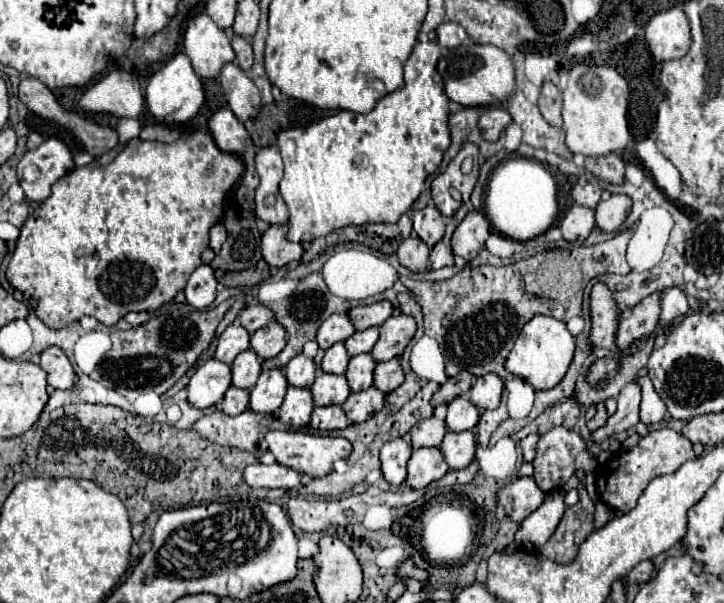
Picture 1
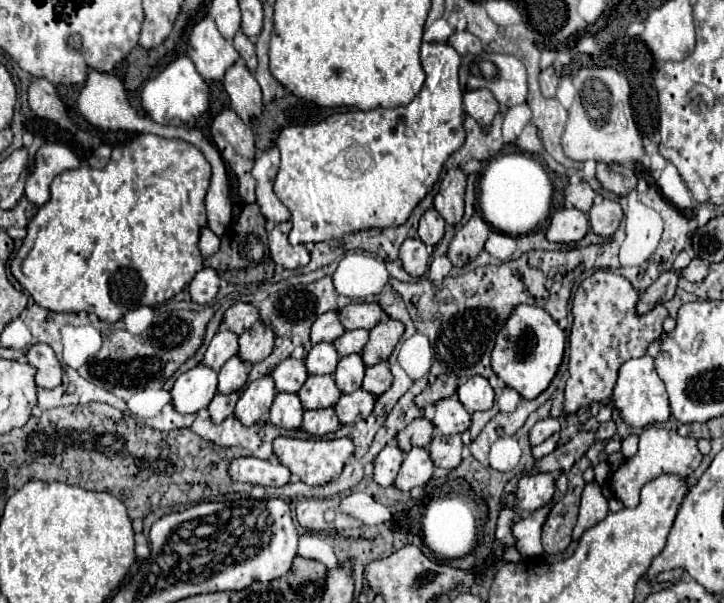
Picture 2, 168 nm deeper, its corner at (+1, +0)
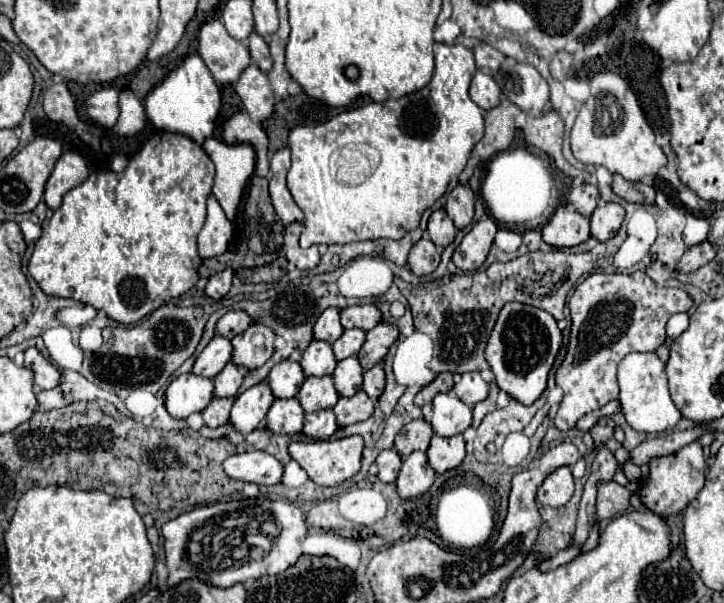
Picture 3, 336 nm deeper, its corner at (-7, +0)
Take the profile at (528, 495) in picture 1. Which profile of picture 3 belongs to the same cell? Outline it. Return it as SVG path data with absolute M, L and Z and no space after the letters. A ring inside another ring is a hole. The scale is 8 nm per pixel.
M568 466L554 470L538 488L536 500L544 506L564 506L574 494L574 478Z

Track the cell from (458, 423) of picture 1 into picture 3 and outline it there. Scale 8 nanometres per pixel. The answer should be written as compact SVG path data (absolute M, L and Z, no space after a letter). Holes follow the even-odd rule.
M438 394L434 398L432 428L440 436L456 436L472 426L472 410L454 394Z

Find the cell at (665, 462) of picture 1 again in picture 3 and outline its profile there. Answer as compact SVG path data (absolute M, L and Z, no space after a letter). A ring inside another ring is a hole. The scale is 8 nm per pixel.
M698 440L684 446L684 448L680 448L678 452L650 458L648 466L650 466L650 472L648 472L646 478L640 480L638 496L644 504L644 508L648 508L656 514L670 516L674 512L684 510L688 506L688 502L692 502L692 498L696 498L696 494L704 486L706 458L704 458L704 452L702 452L702 446L700 446Z

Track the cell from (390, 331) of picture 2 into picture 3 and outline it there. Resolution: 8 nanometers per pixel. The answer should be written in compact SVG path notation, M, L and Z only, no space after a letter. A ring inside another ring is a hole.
M380 322L372 330L368 330L366 342L358 354L362 368L370 370L378 362L382 362L390 350L390 346L398 340L398 336L400 336L398 328L394 324L386 324L386 322Z

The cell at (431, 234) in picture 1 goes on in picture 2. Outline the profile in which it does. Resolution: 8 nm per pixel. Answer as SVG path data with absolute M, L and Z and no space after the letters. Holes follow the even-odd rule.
M430 208L420 218L418 236L426 246L436 246L444 238L444 224L444 218L434 208Z

